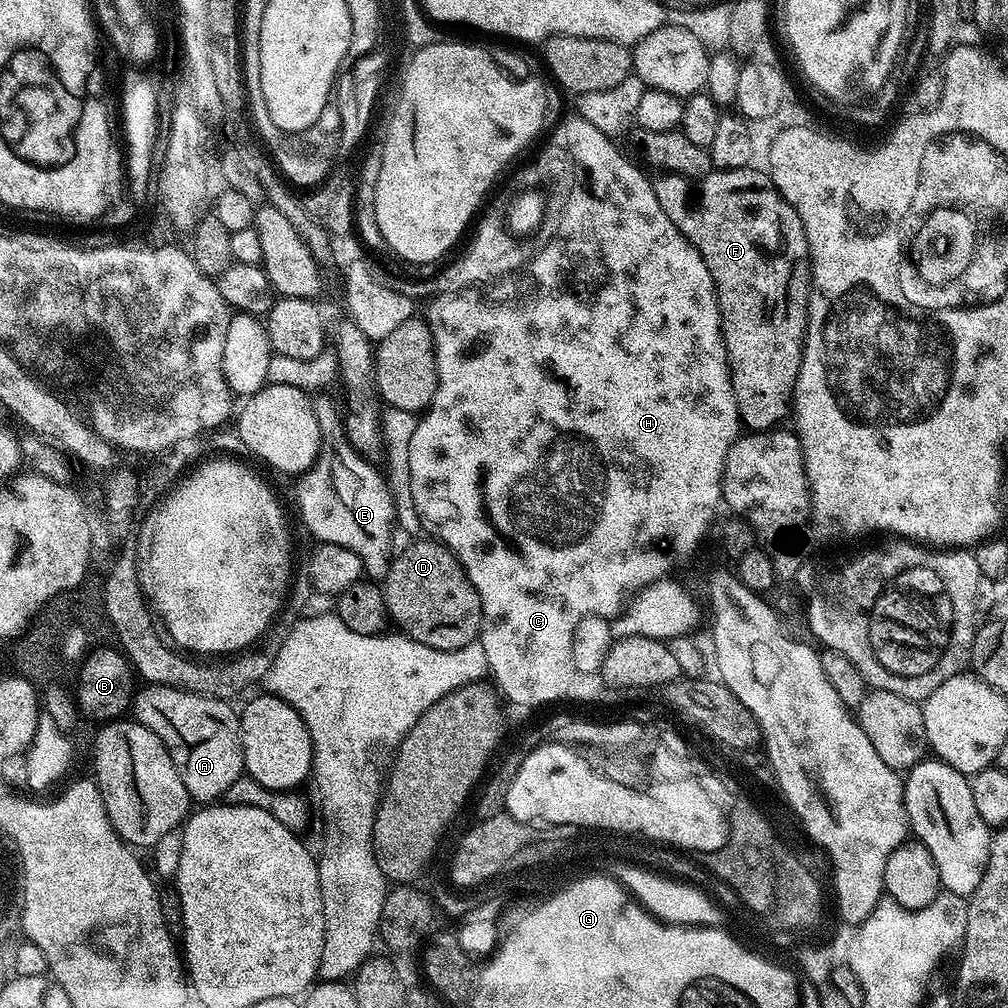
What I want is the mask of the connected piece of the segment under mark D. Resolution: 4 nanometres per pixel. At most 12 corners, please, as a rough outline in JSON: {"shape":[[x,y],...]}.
{"shape":[[437,539],[412,543],[382,578],[385,611],[412,640],[479,637],[480,595]]}

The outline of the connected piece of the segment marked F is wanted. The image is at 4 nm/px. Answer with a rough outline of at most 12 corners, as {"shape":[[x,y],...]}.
{"shape":[[753,168],[654,184],[716,283],[732,389],[768,368],[788,203]]}

